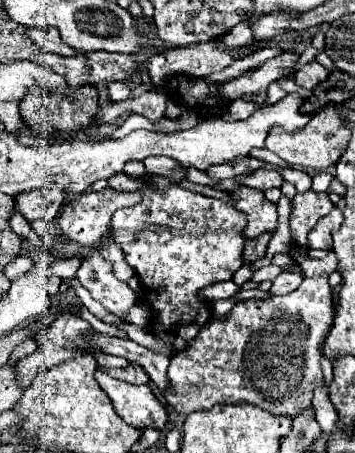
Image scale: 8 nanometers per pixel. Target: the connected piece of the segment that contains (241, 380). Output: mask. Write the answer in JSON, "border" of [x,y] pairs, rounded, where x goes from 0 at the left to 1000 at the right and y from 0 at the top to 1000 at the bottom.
{"border":[[[935,554],[913,572],[851,572],[845,589],[862,611],[834,642],[800,656],[670,664],[631,704],[586,709],[530,770],[479,788],[473,859],[462,863],[473,894],[507,916],[535,916],[546,907],[597,903],[614,890],[704,890],[721,898],[732,894],[732,903],[761,907],[766,916],[800,916],[817,925],[873,903],[885,859],[913,850],[913,823],[901,810],[907,757],[935,722],[946,687],[924,607],[946,598],[946,585],[952,572]]]}

